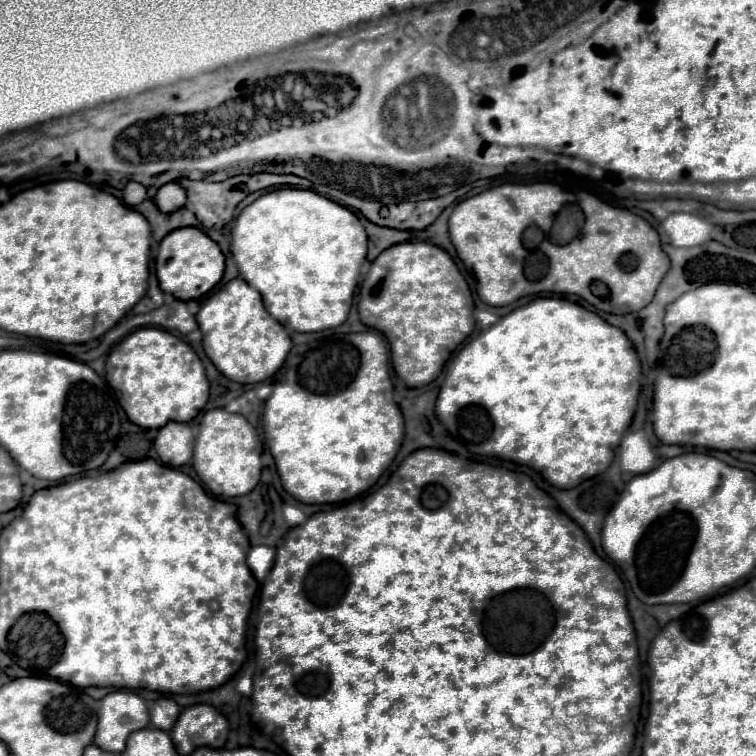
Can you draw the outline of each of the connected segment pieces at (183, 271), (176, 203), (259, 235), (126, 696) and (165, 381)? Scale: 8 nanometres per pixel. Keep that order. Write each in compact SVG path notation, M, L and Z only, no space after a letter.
M184 227L168 233L156 257L156 275L160 281L160 289L164 293L174 295L176 299L190 301L200 299L222 279L224 275L224 253L220 251L218 243L214 243L204 231L196 227Z
M166 183L158 189L158 193L154 197L154 203L158 205L158 209L162 213L172 213L172 211L184 207L186 193L178 183Z
M276 189L250 203L234 221L232 255L240 277L262 293L268 313L288 331L322 331L346 321L352 307L360 265L366 259L366 231L346 207L308 189Z
M112 691L102 699L94 743L110 753L122 753L126 737L150 721L144 701L130 691Z
M144 327L120 341L106 359L106 379L118 393L128 419L144 429L156 429L168 421L190 421L206 405L210 385L200 357L188 343L156 327Z

